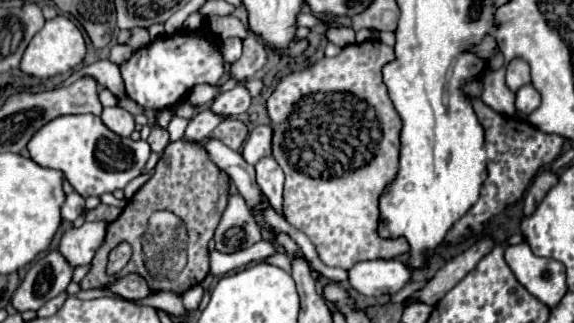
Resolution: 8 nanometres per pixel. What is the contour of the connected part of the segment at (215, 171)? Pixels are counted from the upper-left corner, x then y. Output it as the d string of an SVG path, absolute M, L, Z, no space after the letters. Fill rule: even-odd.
M175 141L175 143L167 145L167 149L163 151L163 157L159 159L159 163L155 167L155 175L133 195L133 199L125 205L119 219L109 225L105 243L99 247L95 259L91 261L93 267L81 281L81 289L97 289L101 285L113 283L119 277L125 277L127 273L143 275L155 293L157 291L183 293L185 289L201 283L205 279L205 275L209 273L209 249L207 249L209 239L213 237L213 231L229 203L229 183L231 183L229 175L225 175L225 171L221 171L209 159L209 153L205 151L203 143ZM163 209L175 213L185 223L185 227L189 227L189 263L171 281L153 277L145 269L145 255L141 255L141 235L145 233L145 219L149 219L153 215L153 211L163 211ZM121 241L131 245L133 255L131 255L129 263L123 267L123 271L119 271L117 275L107 275L109 251L113 251L113 247L117 247L117 243L121 243Z

